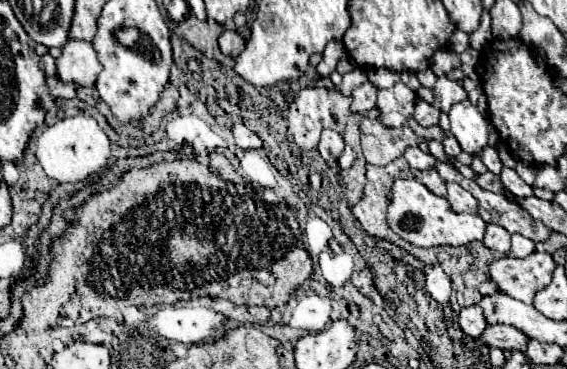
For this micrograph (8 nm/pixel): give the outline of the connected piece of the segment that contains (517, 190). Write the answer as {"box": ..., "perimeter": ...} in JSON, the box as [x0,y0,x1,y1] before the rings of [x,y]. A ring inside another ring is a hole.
{"box":[501,169,533,197],"perimeter":[[[503,169],[501,171],[501,183],[515,197],[531,197],[533,195],[533,187],[529,187],[513,169]]]}

